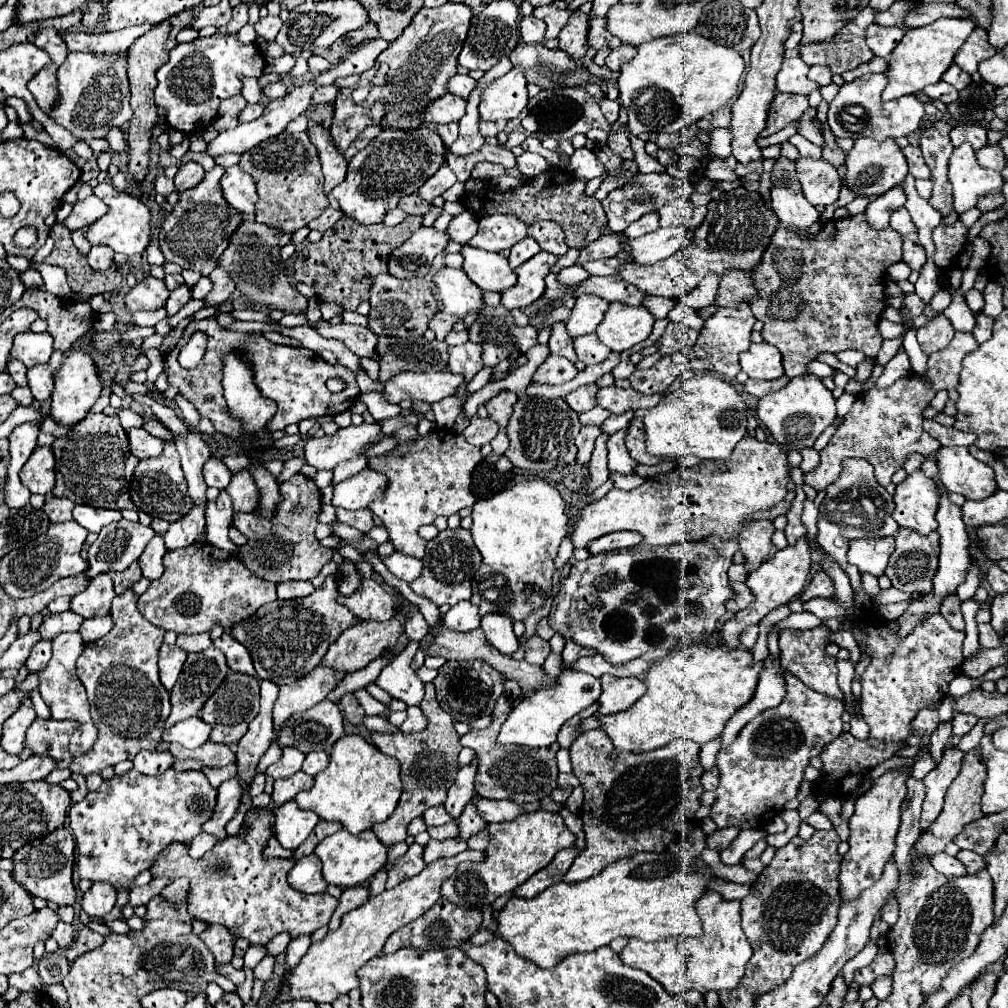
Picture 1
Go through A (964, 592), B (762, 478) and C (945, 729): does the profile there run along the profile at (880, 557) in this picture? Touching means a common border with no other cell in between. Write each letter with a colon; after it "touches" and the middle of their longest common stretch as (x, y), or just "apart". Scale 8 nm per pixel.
A: apart
B: apart
C: apart

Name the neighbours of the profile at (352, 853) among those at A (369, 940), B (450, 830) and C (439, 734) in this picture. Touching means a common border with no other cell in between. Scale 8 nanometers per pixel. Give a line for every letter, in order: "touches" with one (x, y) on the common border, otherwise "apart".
A: apart
B: apart
C: touches (378, 838)

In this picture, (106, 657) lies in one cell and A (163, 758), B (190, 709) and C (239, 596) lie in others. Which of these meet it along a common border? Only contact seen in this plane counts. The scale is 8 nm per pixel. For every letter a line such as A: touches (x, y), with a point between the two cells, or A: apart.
A: touches (142, 750)
B: touches (170, 710)
C: touches (147, 619)

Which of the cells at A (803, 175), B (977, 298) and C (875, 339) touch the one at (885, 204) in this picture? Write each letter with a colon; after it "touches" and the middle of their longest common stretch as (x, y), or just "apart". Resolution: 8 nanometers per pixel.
A: apart
B: apart
C: touches (871, 226)

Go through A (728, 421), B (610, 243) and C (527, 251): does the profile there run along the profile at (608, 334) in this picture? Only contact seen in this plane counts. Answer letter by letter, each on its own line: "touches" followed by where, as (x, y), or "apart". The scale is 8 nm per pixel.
A: apart
B: apart
C: apart

